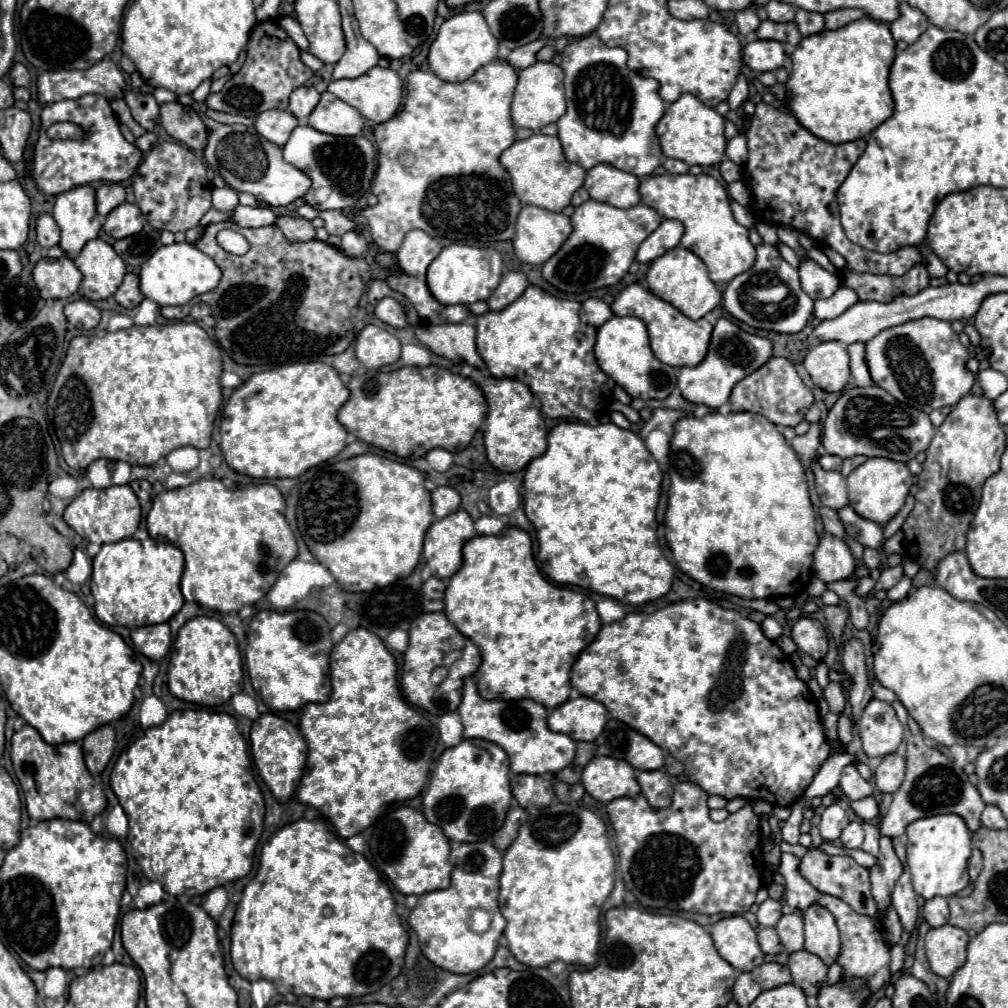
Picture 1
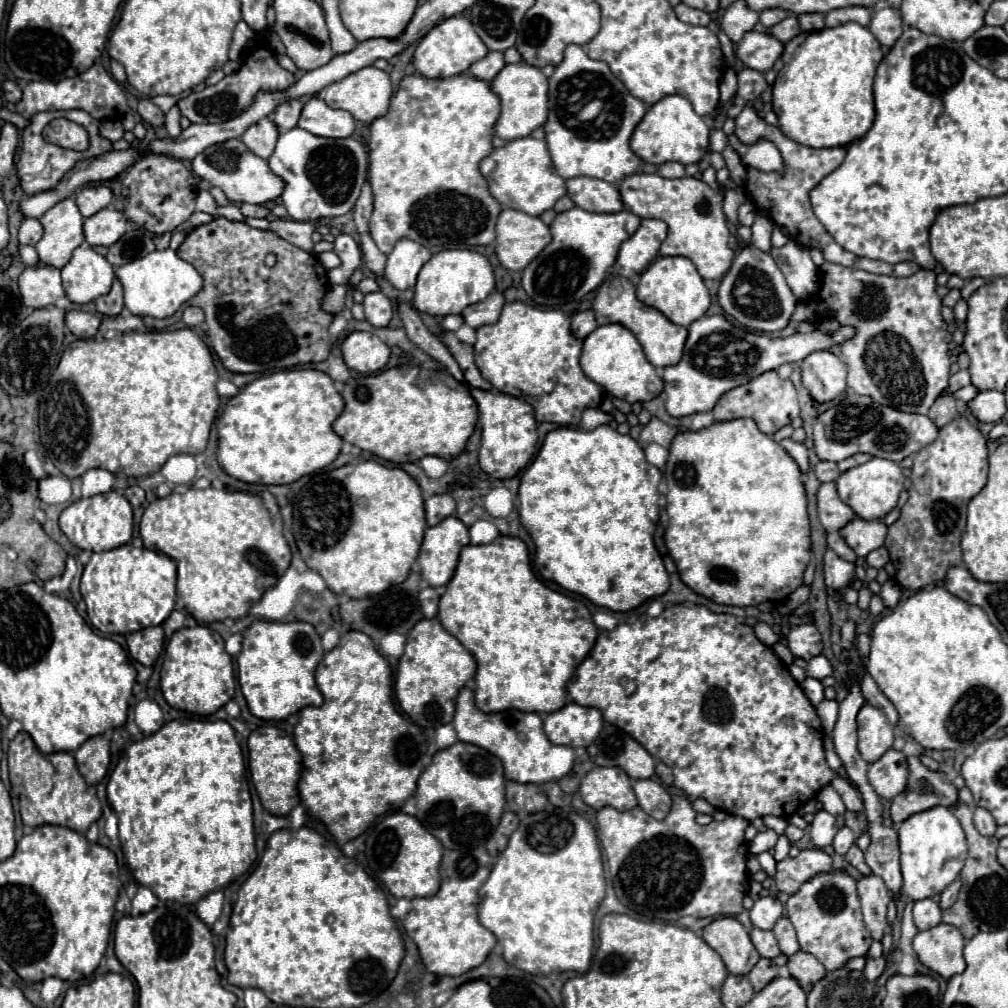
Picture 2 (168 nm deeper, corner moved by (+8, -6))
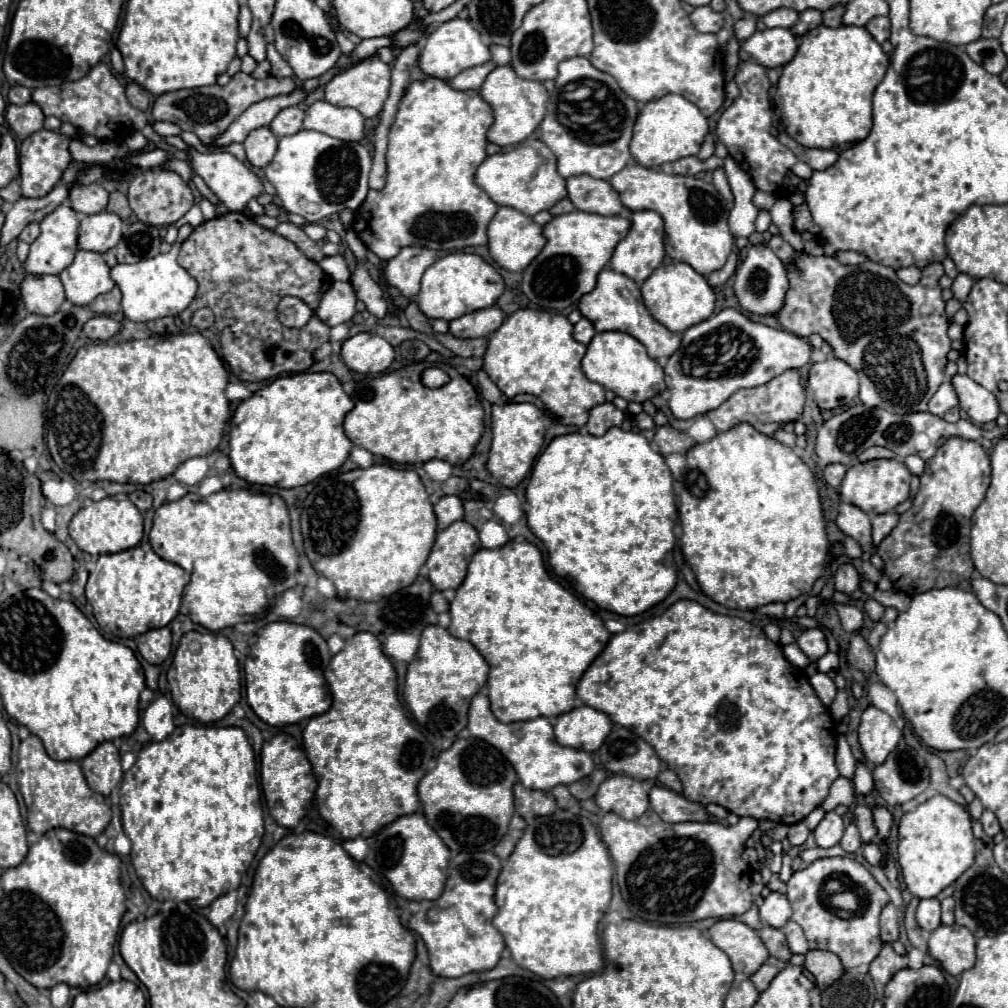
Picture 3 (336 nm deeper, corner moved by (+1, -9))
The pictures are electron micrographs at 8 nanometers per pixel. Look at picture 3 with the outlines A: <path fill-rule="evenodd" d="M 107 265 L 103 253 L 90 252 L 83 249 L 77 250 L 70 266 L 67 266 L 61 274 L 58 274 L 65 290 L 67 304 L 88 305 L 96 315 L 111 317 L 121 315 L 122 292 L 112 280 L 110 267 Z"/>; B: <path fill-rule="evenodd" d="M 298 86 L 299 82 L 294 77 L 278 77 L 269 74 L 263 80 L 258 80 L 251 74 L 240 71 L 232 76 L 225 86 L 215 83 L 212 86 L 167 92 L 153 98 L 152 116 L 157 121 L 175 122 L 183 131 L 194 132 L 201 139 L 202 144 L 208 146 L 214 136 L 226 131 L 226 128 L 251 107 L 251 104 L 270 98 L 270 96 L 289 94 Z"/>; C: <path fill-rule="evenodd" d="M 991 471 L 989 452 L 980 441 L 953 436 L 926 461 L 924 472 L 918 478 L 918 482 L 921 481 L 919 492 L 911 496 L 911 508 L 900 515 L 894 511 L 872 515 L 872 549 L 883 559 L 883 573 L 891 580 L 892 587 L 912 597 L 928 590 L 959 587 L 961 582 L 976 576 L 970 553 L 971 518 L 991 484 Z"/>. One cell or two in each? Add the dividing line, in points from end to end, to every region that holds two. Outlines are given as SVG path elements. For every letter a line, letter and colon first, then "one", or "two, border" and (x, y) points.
A: two, border (116, 285), (109, 291), (97, 295), (87, 304)
B: one
C: two, border (899, 515), (897, 522), (875, 550)

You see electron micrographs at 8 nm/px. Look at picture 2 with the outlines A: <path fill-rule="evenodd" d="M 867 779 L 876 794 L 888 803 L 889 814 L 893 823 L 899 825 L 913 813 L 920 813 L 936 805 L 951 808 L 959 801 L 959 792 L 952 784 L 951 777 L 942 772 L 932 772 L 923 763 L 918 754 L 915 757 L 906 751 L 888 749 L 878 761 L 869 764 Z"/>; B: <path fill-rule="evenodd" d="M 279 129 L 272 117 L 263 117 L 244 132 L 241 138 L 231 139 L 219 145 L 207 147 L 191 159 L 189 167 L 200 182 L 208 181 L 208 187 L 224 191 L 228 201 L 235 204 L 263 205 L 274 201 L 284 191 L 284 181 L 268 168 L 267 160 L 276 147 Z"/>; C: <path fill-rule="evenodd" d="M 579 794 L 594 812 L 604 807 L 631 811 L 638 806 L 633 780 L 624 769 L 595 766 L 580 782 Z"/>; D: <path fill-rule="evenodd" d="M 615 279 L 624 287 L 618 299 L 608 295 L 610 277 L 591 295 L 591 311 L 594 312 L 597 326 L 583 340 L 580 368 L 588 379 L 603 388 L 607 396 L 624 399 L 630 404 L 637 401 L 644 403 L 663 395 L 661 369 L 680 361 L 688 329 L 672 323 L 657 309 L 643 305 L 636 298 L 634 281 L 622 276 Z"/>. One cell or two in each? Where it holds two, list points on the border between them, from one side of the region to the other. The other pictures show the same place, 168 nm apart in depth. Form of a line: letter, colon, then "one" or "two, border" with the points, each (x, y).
A: two, border (908, 755), (906, 758), (909, 770), (907, 785), (889, 803)
B: two, border (241, 138), (240, 140), (252, 152), (266, 160)
C: one
D: two, border (597, 326), (610, 322), (623, 325), (635, 337), (645, 356), (660, 369)

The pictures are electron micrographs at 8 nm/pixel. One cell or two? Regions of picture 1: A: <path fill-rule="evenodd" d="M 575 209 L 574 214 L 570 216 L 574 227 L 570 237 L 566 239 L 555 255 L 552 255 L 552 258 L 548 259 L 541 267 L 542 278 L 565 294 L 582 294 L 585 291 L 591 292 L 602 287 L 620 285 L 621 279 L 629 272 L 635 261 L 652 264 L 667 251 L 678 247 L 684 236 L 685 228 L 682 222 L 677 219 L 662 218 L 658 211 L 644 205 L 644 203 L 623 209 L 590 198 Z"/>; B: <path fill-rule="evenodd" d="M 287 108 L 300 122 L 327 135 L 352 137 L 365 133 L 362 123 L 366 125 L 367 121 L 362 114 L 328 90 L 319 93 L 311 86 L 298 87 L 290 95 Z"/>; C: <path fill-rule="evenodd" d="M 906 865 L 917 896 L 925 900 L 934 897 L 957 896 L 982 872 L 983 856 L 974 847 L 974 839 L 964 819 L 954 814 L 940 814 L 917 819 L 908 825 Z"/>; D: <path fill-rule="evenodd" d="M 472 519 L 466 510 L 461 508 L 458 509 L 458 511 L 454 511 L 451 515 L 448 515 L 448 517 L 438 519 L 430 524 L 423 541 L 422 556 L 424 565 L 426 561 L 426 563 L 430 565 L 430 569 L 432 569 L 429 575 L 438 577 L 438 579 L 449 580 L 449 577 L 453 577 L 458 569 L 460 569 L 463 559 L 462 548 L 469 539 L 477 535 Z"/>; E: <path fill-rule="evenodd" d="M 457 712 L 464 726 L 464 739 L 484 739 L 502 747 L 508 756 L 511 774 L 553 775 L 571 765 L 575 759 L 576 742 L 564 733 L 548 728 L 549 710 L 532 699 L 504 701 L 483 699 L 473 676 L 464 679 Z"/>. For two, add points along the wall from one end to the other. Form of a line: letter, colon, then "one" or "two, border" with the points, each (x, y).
A: two, border (663, 218), (636, 249), (635, 258), (637, 260)
B: two, border (321, 93), (319, 100), (305, 121)
C: two, border (974, 847), (967, 862), (967, 872), (971, 881)
D: one
E: one

